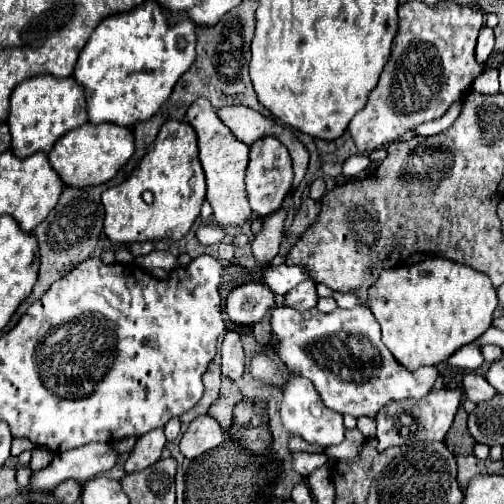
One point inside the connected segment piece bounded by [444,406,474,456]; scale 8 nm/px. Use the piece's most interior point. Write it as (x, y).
(459, 441)

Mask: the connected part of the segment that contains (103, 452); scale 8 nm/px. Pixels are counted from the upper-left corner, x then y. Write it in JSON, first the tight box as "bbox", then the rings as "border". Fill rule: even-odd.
{"bbox":[28,444,118,490],"border":[[[88,444],[70,452],[56,454],[46,468],[32,472],[28,490],[52,490],[64,480],[86,482],[98,476],[100,472],[112,468],[116,460],[118,454],[110,444]]]}

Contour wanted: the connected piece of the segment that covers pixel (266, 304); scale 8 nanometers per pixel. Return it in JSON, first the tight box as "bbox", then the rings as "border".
{"bbox":[226,288,274,326],"border":[[[270,288],[248,290],[248,300],[226,300],[226,314],[234,324],[252,326],[262,320],[268,308],[274,304]]]}

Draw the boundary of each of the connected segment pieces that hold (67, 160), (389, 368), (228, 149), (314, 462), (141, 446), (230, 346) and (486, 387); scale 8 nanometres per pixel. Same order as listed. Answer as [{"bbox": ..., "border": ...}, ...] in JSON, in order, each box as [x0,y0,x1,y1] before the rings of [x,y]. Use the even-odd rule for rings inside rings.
[{"bbox":[48,122,134,188],"border":[[[86,122],[66,132],[66,136],[62,136],[58,144],[54,144],[48,158],[64,184],[84,188],[112,180],[116,172],[130,160],[132,154],[134,154],[134,136],[130,128],[112,122],[104,122],[104,124]]]},{"bbox":[270,306,436,418],"border":[[[276,306],[270,316],[270,328],[280,338],[278,356],[290,368],[310,378],[322,402],[346,416],[374,418],[390,400],[418,402],[424,398],[436,378],[436,366],[422,366],[418,370],[404,368],[380,340],[380,326],[366,306],[350,310],[336,308],[330,314],[318,308],[300,312],[288,306]]]},{"bbox":[188,98,252,228],"border":[[[198,98],[188,108],[188,124],[194,128],[198,136],[198,150],[200,162],[208,182],[208,202],[212,206],[214,220],[220,228],[242,228],[246,222],[252,220],[252,208],[246,196],[246,168],[250,160],[250,146],[240,142],[228,126],[216,114],[216,108],[206,98]]]},{"bbox":[294,452,328,478],"border":[[[324,452],[320,454],[294,454],[294,470],[300,472],[304,478],[308,478],[316,468],[324,466],[328,462],[328,456]]]},{"bbox":[124,430,166,472],"border":[[[154,430],[154,432],[148,432],[146,436],[138,438],[134,450],[130,452],[130,456],[124,464],[126,472],[136,472],[136,470],[148,468],[150,464],[158,462],[164,444],[166,444],[164,430]]]},{"bbox":[220,330,244,380],"border":[[[228,330],[220,348],[220,366],[222,374],[230,380],[240,380],[244,374],[244,350],[240,344],[240,334]]]},{"bbox":[462,372,496,404],"border":[[[468,372],[464,378],[462,378],[462,390],[464,390],[464,396],[478,404],[478,402],[484,402],[484,400],[490,400],[496,392],[494,388],[486,382],[484,376],[480,374],[474,374],[474,372]]]}]

